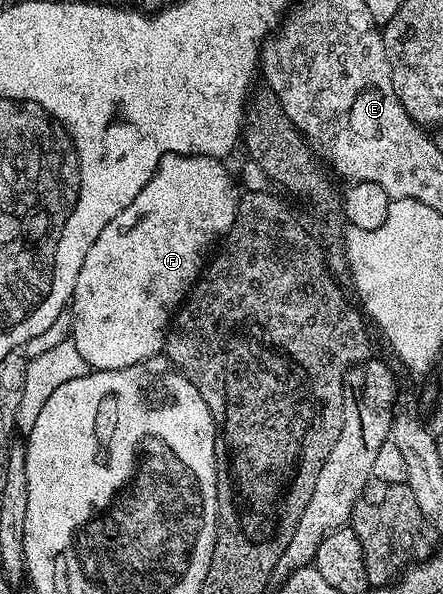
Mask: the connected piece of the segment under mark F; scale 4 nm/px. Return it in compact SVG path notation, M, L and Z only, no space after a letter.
M163 156L150 182L142 188L142 194L90 246L90 254L86 254L82 270L78 270L78 282L74 282L70 301L70 339L89 369L122 370L163 353L168 329L206 267L208 247L216 239L217 243L227 236L236 220L238 191L231 174L220 164L223 163L211 156Z

